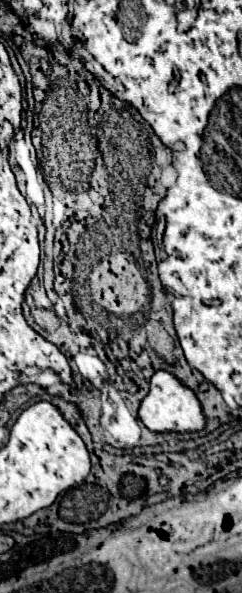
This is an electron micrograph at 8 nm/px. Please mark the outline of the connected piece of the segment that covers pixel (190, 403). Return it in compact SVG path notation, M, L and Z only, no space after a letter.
M156 370L152 374L150 392L142 400L142 404L138 408L138 416L140 416L142 424L152 432L186 434L186 432L200 432L206 426L202 404L196 398L196 394L186 384L182 384L174 374L170 374L168 370Z

